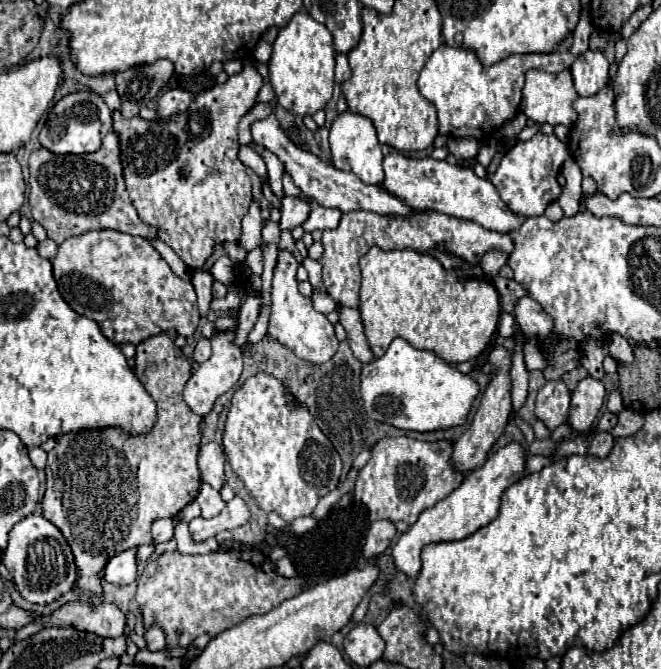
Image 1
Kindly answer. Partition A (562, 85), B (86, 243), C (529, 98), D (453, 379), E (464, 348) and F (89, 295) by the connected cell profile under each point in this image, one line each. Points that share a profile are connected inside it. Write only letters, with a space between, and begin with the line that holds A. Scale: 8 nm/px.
A C
B F
D
E

